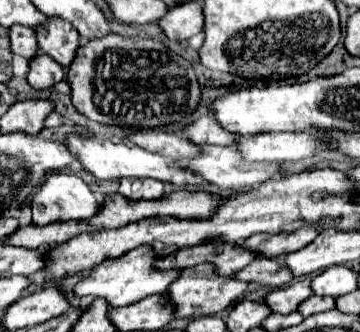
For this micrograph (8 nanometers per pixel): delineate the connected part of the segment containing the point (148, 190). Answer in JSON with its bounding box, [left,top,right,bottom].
[118,179,164,199]

